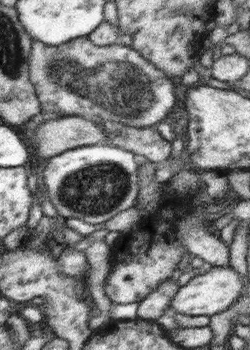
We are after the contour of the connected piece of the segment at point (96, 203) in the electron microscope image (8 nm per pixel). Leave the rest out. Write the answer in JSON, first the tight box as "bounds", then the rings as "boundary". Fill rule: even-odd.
{"bounds":[42,143,140,225],"boundary":[[[112,143],[88,145],[51,158],[42,180],[60,216],[98,225],[136,205],[140,197],[140,166],[134,152]]]}

